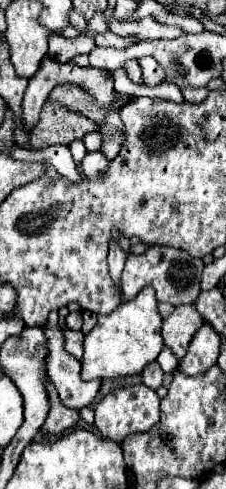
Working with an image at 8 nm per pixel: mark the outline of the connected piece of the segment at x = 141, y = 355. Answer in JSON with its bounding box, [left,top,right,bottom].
[82,288,164,380]

